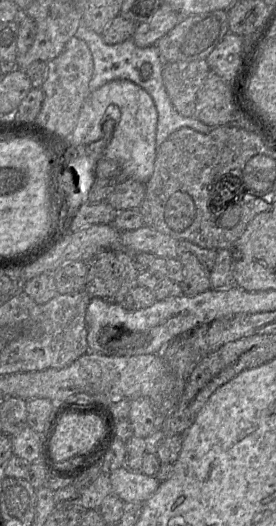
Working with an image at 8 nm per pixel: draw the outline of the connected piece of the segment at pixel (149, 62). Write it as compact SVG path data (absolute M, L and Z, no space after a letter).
M82 23L74 36L87 44L93 58L93 74L89 83L90 92L97 90L112 80L126 79L139 85L151 96L158 113L156 129L157 147L160 146L170 134L183 127L191 128L200 133L208 133L215 128L202 123L194 116L184 117L173 107L166 93L162 79L164 62L158 49L154 45L140 48L135 45L132 39L127 39L118 44L108 45L103 41L101 34L89 30Z

